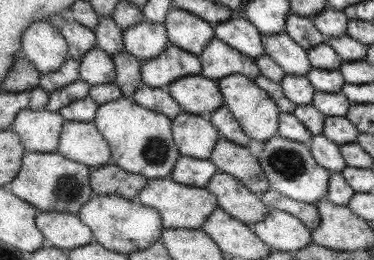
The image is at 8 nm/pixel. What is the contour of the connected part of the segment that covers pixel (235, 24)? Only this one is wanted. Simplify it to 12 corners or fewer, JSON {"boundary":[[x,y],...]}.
{"boundary":[[232,16],[214,38],[248,57],[264,54],[261,33]]}

